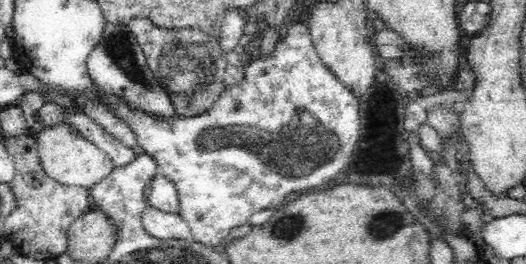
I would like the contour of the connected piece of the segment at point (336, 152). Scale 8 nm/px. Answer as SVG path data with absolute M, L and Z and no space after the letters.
M297 22L297 24L289 25L288 28L287 38L277 42L277 48L275 48L271 58L249 62L249 66L244 68L245 80L226 86L221 97L214 101L214 104L209 109L198 113L197 116L181 117L176 115L165 117L164 115L153 115L153 113L149 113L145 109L136 108L135 105L131 105L127 99L118 96L118 94L105 93L105 90L99 90L97 86L95 86L95 91L97 92L90 92L90 90L75 90L73 92L73 97L76 98L84 97L88 98L88 100L98 100L102 106L108 108L112 114L117 115L117 118L121 118L122 122L125 122L133 129L134 134L137 135L138 150L153 157L157 161L159 172L167 176L172 183L175 183L180 200L180 211L178 214L183 220L188 221L189 229L191 229L192 233L191 238L207 247L221 248L223 239L229 236L231 230L248 224L253 213L275 208L277 204L283 204L289 196L294 196L300 191L306 192L307 188L323 190L325 186L331 186L333 180L337 180L337 176L341 176L343 168L349 164L353 146L355 146L355 142L357 142L357 138L361 134L361 124L359 124L359 120L361 120L361 116L359 116L360 98L354 96L349 88L338 83L334 75L331 74L329 67L326 67L321 62L321 57L317 54L317 49L314 47L313 39L307 26Z

